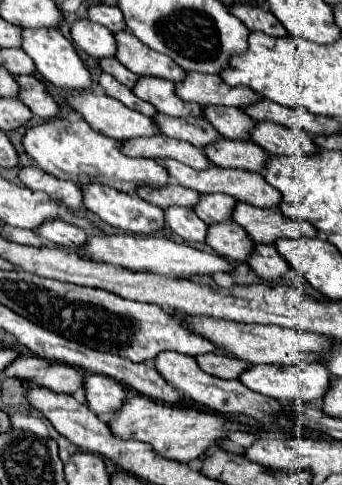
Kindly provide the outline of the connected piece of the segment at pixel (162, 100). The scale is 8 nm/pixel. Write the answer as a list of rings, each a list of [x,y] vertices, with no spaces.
[[[141,76],[139,82],[135,84],[133,92],[141,98],[151,102],[157,112],[171,116],[171,118],[203,118],[203,108],[193,102],[183,102],[175,94],[175,84],[163,78],[153,78],[153,76]]]

